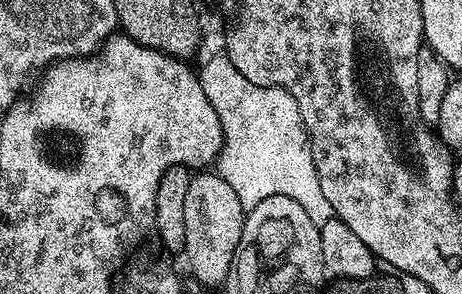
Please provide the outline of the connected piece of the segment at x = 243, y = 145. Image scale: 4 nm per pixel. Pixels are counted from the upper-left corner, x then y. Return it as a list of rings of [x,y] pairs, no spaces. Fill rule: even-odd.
[[[226,55],[212,57],[198,69],[198,82],[210,107],[214,109],[221,123],[224,143],[218,154],[218,174],[222,180],[234,189],[245,210],[253,209],[262,199],[270,199],[270,195],[286,195],[286,199],[294,199],[317,223],[333,220],[334,214],[330,203],[326,203],[326,195],[322,195],[322,187],[318,183],[318,175],[314,167],[312,152],[308,149],[308,132],[304,129],[302,115],[298,111],[298,103],[285,89],[276,85],[255,85],[244,78],[230,63]]]

